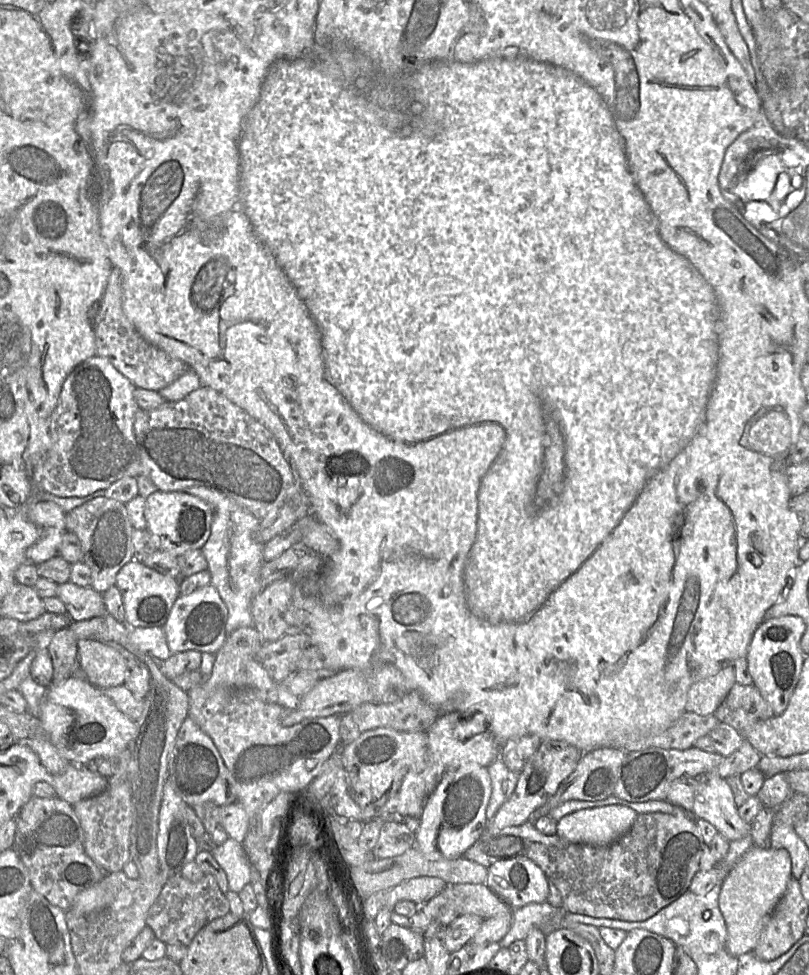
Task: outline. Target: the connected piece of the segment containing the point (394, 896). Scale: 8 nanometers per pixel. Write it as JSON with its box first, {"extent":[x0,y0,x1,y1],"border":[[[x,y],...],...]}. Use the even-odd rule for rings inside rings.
{"extent":[384,877,447,909],"border":[[[417,877],[402,882],[384,893],[384,907],[393,909],[402,900],[412,901],[418,906],[443,891],[447,883],[436,877]]]}

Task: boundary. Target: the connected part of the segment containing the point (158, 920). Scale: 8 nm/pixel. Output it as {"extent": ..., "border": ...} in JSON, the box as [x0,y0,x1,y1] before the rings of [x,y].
{"extent":[146,874,230,946],"border":[[[205,874],[198,882],[190,882],[181,875],[168,878],[159,896],[148,911],[146,926],[150,927],[155,939],[165,944],[189,946],[195,935],[211,921],[230,912],[229,902],[219,889],[214,877]]]}

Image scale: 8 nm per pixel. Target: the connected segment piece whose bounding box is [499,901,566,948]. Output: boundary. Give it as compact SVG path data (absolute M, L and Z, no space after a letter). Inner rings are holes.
M548 901L530 903L512 910L510 929L499 942L502 948L508 948L514 941L525 940L531 929L539 928L543 924L547 924L555 916L566 913L562 907L556 908Z

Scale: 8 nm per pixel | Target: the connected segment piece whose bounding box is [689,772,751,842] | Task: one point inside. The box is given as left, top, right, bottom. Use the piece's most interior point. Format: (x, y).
(714, 801)

